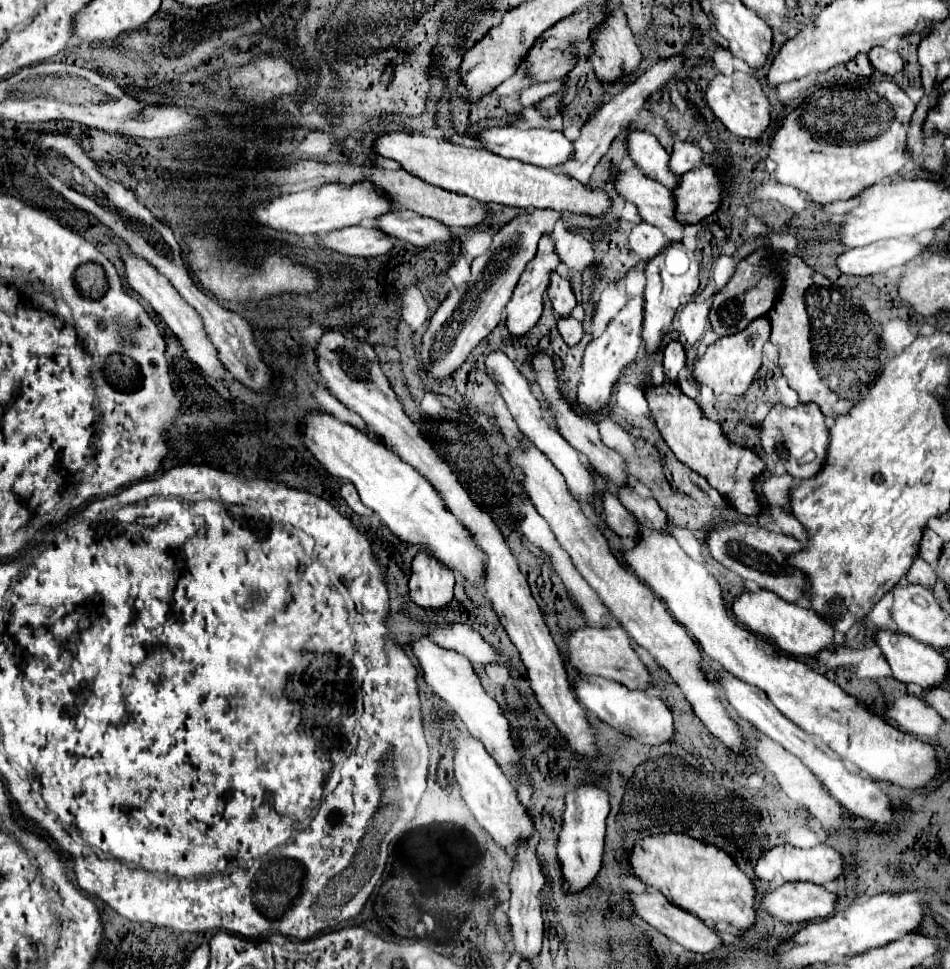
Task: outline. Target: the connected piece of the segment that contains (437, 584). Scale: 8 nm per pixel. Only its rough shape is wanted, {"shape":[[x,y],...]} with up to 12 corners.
{"shape":[[420,550],[412,560],[410,600],[442,610],[454,598],[454,572]]}

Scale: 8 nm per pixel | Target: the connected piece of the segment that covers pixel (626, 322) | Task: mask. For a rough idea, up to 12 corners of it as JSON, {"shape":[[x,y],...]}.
{"shape":[[642,296],[586,346],[576,402],[596,412],[640,350]]}

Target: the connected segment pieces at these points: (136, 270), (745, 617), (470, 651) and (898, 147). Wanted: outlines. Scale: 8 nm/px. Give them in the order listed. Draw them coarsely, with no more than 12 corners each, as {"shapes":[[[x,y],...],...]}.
{"shapes":[[[120,250],[128,284],[162,316],[186,356],[224,382],[200,314],[148,260]],[[744,592],[746,628],[796,658],[836,650],[834,628],[774,592]],[[466,624],[434,626],[430,640],[474,664],[506,658]],[[894,82],[820,88],[770,142],[780,184],[848,200],[910,162]]]}

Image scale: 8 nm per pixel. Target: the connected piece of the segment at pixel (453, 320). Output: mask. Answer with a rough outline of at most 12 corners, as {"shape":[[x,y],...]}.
{"shape":[[560,212],[500,228],[424,334],[422,364],[448,380],[500,322]]}

